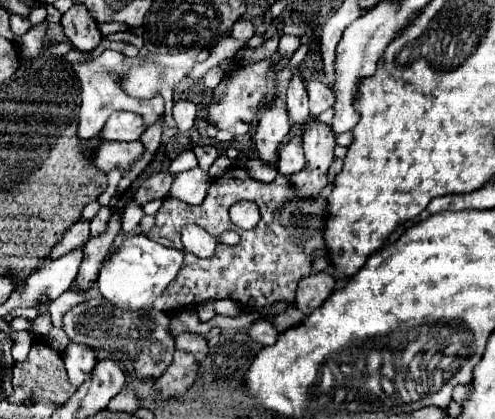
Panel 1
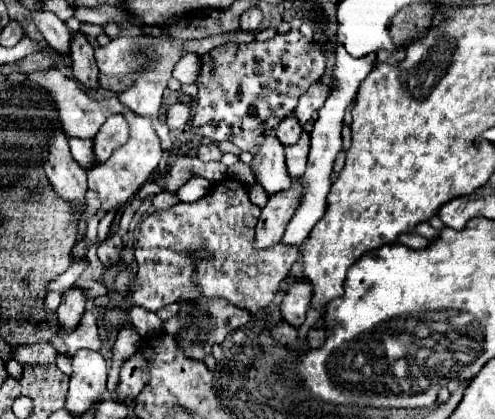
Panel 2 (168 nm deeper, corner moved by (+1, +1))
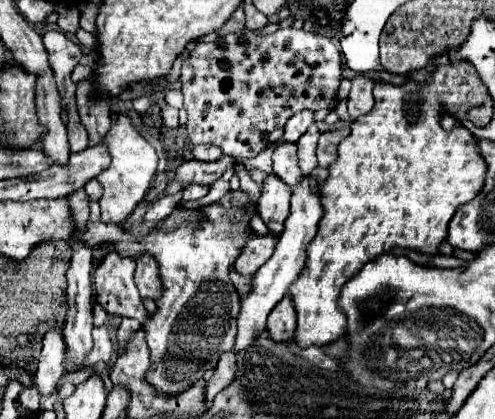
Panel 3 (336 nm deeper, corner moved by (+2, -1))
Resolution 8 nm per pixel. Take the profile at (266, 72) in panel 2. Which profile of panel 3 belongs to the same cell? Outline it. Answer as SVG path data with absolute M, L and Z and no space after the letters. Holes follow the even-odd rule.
M285 28L267 36L259 36L251 30L241 34L227 34L213 42L197 42L183 62L181 84L187 110L187 136L197 144L219 146L225 154L245 160L257 156L265 146L277 144L283 136L285 122L297 110L321 110L335 108L337 88L341 80L341 52L325 36Z

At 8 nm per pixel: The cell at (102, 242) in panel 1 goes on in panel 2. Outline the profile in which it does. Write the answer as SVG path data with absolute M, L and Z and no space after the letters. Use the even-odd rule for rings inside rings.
M68 288L62 296L62 304L56 310L58 324L62 324L62 328L78 326L78 320L82 320L82 314L84 314L86 300L88 298L80 288Z

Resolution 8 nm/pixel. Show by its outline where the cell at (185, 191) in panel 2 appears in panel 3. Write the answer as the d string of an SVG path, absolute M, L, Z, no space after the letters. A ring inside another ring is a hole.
M187 186L187 188L183 188L183 200L199 200L207 192L209 192L209 188L205 188L205 186Z

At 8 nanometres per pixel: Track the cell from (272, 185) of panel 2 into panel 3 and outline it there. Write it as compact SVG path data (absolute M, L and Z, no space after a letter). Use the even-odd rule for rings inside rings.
M267 174L263 188L261 188L261 198L257 202L257 210L267 224L269 232L279 234L285 218L289 216L289 198L291 198L291 188L277 176L277 174Z

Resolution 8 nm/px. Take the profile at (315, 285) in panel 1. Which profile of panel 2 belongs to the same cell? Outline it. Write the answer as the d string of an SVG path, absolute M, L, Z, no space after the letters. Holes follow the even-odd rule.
M296 282L294 286L290 286L290 290L284 294L284 300L280 304L280 316L282 320L286 320L290 326L298 328L304 318L306 312L310 308L310 284L306 282Z

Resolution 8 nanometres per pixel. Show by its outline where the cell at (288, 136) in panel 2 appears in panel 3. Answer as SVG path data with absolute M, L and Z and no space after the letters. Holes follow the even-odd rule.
M279 142L273 152L273 170L277 170L277 176L281 176L283 182L293 186L297 178L301 178L301 170L297 166L297 144L293 142Z

